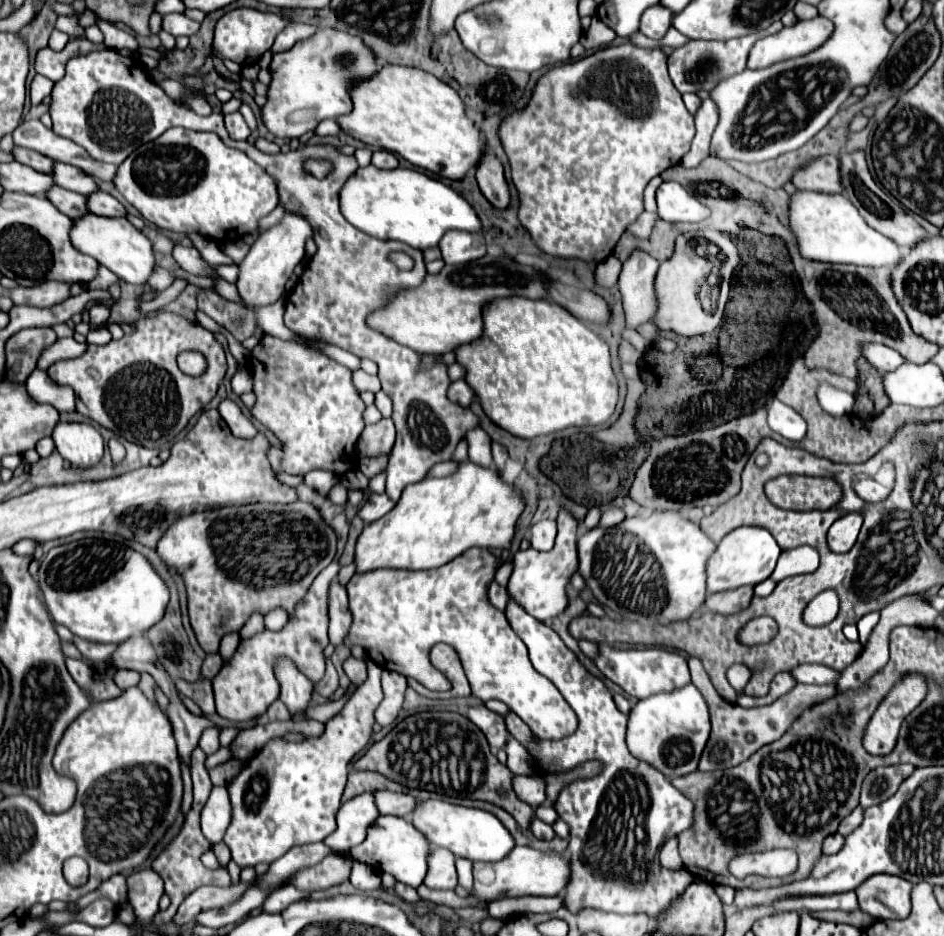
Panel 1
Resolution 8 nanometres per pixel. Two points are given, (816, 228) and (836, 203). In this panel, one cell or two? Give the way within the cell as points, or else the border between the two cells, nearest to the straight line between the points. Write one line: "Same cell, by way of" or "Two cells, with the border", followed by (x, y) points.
Same cell, by way of (827, 219)

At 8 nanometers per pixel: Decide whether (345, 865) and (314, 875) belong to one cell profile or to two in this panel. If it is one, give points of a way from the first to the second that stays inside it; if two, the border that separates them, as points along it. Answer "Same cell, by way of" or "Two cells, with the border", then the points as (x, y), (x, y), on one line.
Same cell, by way of (330, 879)

